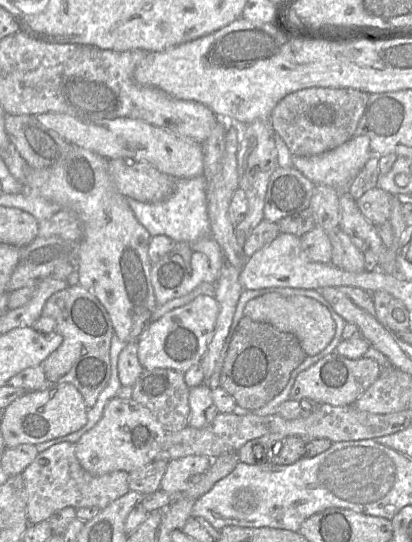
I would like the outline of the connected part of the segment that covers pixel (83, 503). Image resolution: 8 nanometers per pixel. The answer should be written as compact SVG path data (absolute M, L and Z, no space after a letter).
M63 441L38 453L35 460L21 473L27 494L27 520L30 525L48 520L55 512L66 508L105 508L126 494L129 489L129 473L114 471L92 475L80 465L75 455L76 443Z

